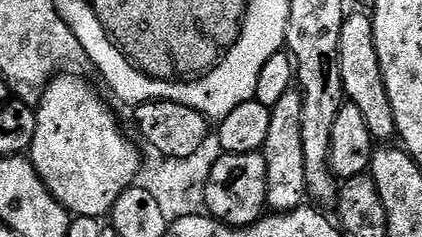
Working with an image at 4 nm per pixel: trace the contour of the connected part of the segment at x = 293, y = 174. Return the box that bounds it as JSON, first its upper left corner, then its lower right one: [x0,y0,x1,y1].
[263,89,306,212]

